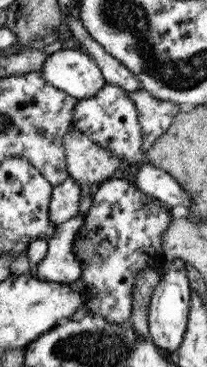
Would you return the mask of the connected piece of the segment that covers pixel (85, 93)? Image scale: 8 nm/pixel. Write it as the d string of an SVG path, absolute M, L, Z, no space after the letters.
M55 47L40 69L46 83L76 100L90 99L107 82L98 64L86 52Z

